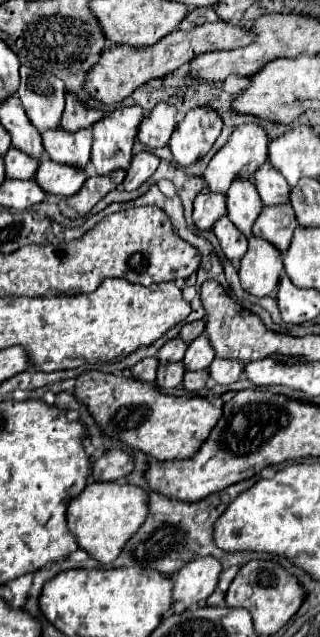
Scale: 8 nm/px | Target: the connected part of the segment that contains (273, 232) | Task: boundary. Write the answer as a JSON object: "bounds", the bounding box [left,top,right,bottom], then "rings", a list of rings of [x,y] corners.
{"bounds":[253,203,297,253],"rings":[[[287,203],[287,205],[263,207],[259,219],[253,225],[253,235],[263,237],[271,245],[275,245],[281,253],[285,253],[293,241],[295,229],[297,229],[297,219],[293,207]]]}

